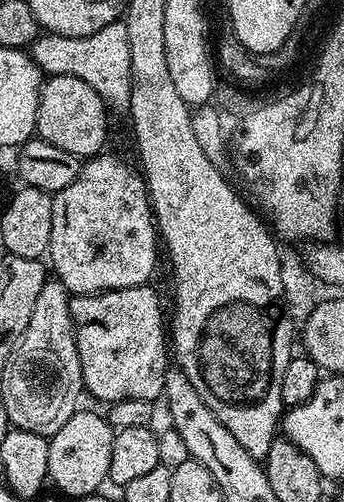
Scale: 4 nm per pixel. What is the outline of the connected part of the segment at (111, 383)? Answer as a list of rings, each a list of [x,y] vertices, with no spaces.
[[[148,284],[71,298],[83,389],[102,404],[126,398],[155,400],[163,394],[169,369],[169,338],[165,333],[165,310],[163,314],[153,287]]]

